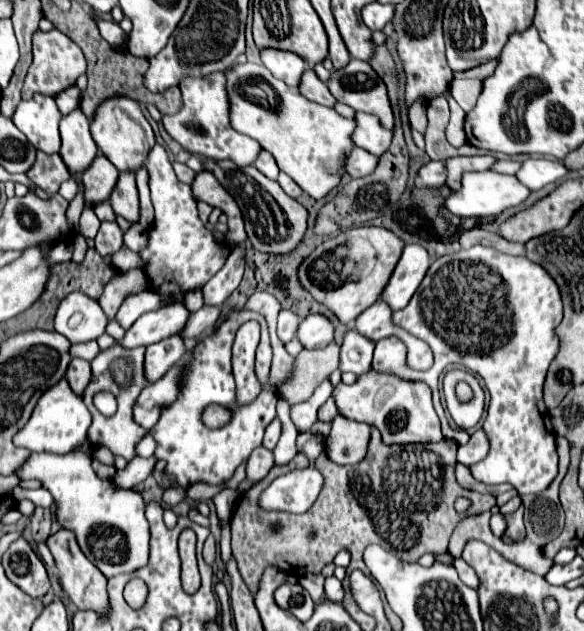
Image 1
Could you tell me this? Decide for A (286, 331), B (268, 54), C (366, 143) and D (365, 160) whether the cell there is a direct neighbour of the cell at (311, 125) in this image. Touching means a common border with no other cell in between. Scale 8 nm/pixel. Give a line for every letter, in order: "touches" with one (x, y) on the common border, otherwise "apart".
A: apart
B: touches (277, 78)
C: touches (352, 132)
D: touches (344, 160)

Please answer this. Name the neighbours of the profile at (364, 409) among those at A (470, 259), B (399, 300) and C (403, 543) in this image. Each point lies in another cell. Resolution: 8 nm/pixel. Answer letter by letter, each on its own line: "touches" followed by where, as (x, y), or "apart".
A: touches (411, 380)
B: apart
C: touches (402, 444)

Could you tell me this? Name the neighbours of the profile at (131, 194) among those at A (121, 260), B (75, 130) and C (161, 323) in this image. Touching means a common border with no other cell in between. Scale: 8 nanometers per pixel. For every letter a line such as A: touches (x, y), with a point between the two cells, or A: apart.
A: apart
B: apart
C: apart

